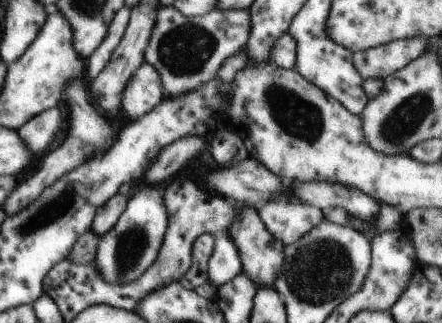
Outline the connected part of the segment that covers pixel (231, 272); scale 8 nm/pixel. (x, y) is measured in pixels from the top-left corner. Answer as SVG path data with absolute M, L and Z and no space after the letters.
M227 233L217 235L208 260L208 281L219 288L241 271L242 264L233 239Z

